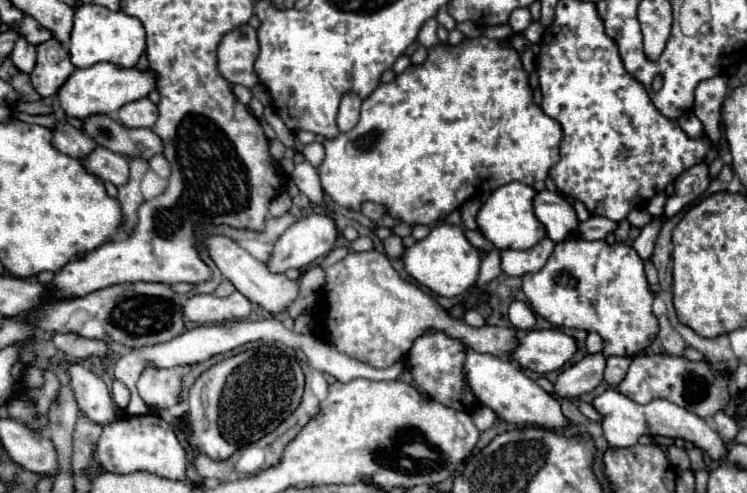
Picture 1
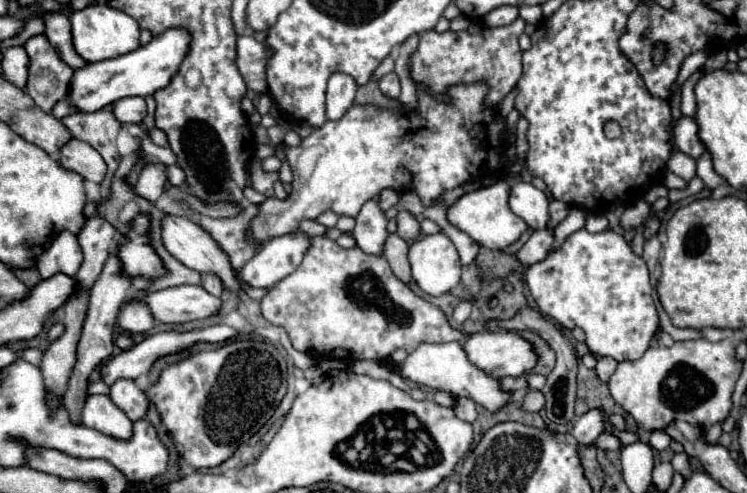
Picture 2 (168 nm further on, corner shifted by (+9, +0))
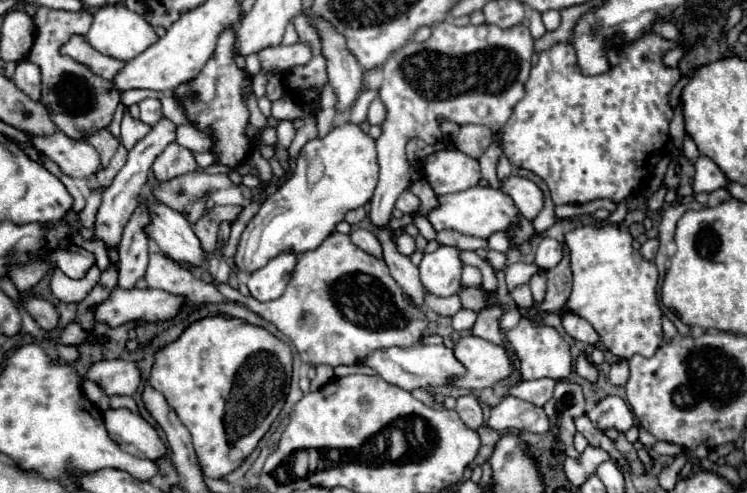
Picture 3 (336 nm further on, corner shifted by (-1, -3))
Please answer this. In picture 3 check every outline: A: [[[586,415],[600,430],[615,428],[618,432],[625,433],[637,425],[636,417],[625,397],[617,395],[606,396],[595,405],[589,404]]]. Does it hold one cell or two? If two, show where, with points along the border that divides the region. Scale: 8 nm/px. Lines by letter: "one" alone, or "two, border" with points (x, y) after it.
A: one

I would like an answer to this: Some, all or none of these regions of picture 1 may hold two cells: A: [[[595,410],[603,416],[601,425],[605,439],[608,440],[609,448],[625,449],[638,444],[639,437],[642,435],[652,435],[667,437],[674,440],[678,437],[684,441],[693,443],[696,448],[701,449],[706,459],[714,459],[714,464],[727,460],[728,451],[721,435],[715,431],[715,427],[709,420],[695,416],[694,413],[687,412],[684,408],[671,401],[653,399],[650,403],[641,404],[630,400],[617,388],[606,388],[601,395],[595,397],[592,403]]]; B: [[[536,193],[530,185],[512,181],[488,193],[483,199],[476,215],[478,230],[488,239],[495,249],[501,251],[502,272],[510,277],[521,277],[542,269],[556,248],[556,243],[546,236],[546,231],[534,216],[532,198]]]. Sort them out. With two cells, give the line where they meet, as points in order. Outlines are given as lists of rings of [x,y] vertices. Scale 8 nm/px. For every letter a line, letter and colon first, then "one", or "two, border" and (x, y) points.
A: one
B: two, border (546, 236), (528, 248), (506, 248), (501, 251)

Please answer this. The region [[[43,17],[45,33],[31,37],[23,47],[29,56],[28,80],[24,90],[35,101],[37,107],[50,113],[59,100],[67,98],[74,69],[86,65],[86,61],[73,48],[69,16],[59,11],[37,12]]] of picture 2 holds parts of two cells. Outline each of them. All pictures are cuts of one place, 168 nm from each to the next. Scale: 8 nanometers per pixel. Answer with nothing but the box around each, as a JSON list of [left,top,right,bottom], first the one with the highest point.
[[37,11,86,69],[23,34,74,113]]

